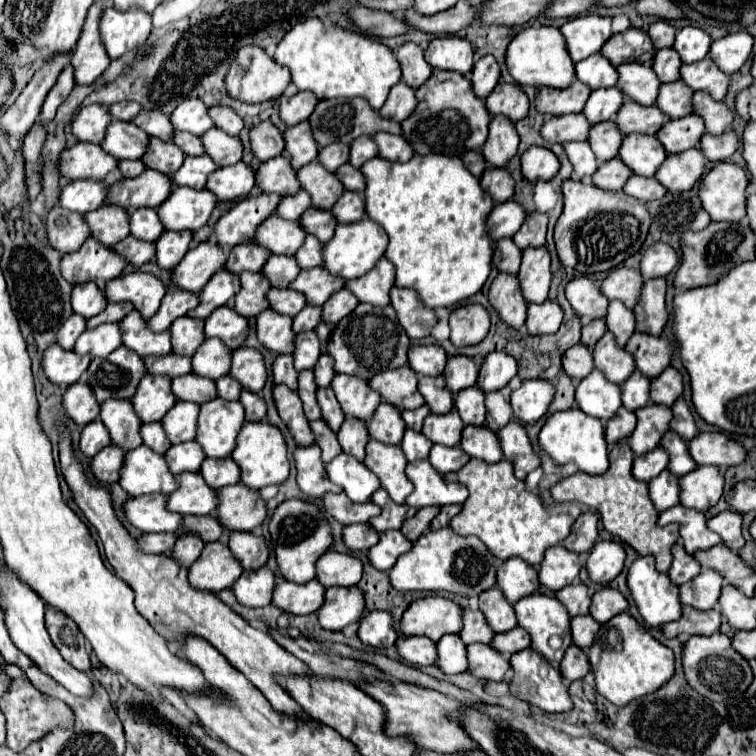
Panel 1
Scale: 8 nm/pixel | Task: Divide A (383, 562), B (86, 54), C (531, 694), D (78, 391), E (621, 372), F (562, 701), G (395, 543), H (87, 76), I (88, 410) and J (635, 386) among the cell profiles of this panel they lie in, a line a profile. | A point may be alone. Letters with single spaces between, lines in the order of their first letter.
A G
B H
C F
D I
E
J

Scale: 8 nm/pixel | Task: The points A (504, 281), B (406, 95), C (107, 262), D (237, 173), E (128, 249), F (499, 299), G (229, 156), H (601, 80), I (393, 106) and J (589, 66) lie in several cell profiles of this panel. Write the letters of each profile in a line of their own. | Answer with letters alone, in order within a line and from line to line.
A F
B I
C
D
E
G
H J

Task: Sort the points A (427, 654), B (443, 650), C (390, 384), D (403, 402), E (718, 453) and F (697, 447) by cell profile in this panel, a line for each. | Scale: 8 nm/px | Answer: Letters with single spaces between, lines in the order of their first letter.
A
B
C D
E F

